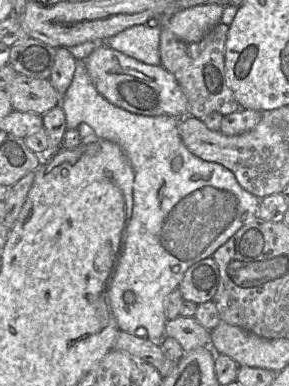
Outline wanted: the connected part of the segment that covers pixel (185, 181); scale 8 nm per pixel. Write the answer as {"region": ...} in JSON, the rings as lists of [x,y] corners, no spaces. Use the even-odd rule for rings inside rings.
{"region":[[[83,59],[76,61],[72,82],[61,98],[61,108],[65,113],[67,129],[76,129],[81,123],[88,124],[98,138],[119,145],[134,169],[132,216],[107,295],[120,330],[161,343],[168,321],[164,310],[165,298],[178,289],[192,265],[212,257],[240,228],[259,218],[261,198],[245,190],[235,174],[225,166],[192,154],[179,136],[179,118],[166,115],[144,116],[110,103],[95,88]],[[177,156],[182,157],[183,165],[179,170],[173,170],[172,161]]]}

